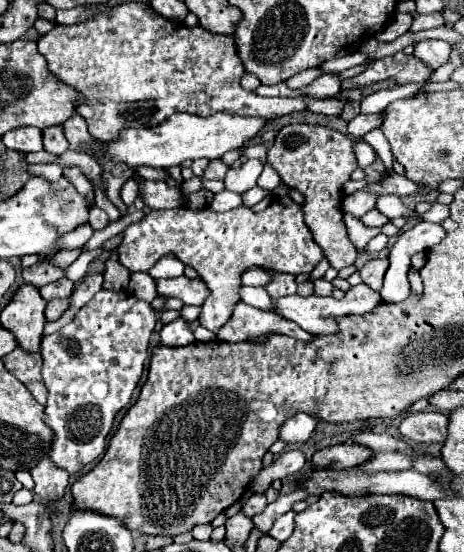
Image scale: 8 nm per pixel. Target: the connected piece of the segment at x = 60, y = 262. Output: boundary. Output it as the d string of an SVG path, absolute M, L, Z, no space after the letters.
M77 248L77 250L61 250L54 257L44 259L44 262L53 264L53 266L58 266L59 268L65 268L65 266L69 266L79 254L81 254L81 248Z

